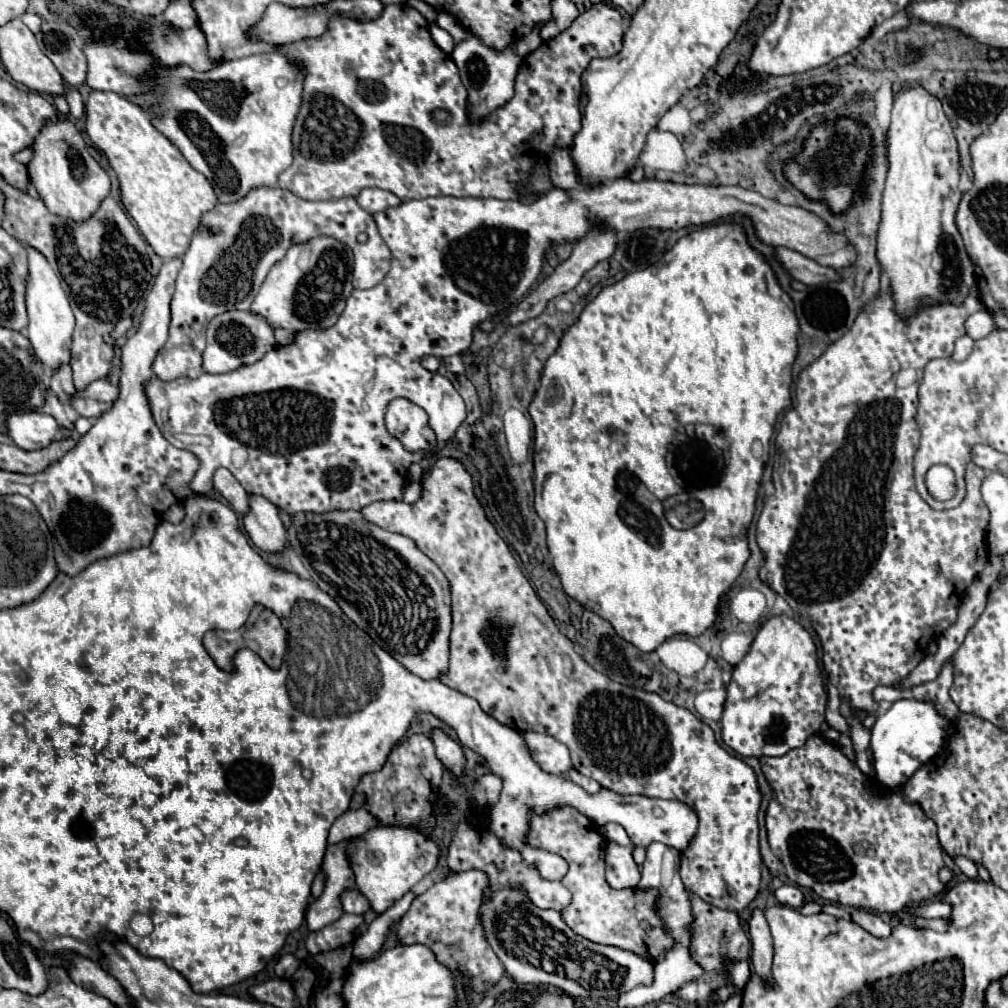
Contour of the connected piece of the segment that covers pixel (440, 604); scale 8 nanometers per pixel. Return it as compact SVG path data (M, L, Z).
M327 511L291 515L287 539L303 561L311 579L327 591L345 611L345 615L361 627L379 647L393 655L403 667L421 679L439 679L449 667L449 635L451 635L451 591L443 571L405 537L367 523L361 511Z

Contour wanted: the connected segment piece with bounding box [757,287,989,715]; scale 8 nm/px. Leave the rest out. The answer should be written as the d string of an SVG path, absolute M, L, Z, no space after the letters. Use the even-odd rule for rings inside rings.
M887 287L885 291L879 291L873 301L865 303L861 313L857 315L853 327L835 343L831 343L827 347L827 351L809 367L805 367L799 373L797 379L797 415L785 415L785 419L781 421L781 429L777 435L777 445L779 445L779 453L775 457L775 465L773 465L773 485L775 485L775 493L771 497L763 499L763 509L757 521L757 543L765 555L765 563L759 571L759 579L769 585L777 595L781 595L789 607L801 615L807 617L809 623L813 625L813 629L817 631L821 645L823 645L823 669L827 673L827 681L829 685L833 685L839 695L843 699L847 699L851 703L851 709L855 711L865 711L875 715L879 709L879 703L873 699L873 689L877 685L899 685L903 679L909 677L909 673L921 663L921 659L925 657L927 645L931 637L939 637L941 631L945 631L947 627L951 627L957 619L957 605L961 601L959 595L965 593L965 589L973 583L973 579L983 571L989 553L987 553L987 543L985 543L985 531L987 531L987 523L989 523L989 511L981 499L981 477L985 475L985 469L977 467L975 463L969 463L967 467L967 495L963 499L963 503L955 509L947 509L947 511L935 511L931 509L917 493L915 489L915 481L913 481L913 455L915 455L915 447L919 443L919 431L917 431L917 423L915 423L915 411L917 411L917 387L923 375L923 367L929 359L935 357L951 357L953 353L953 343L955 339L959 339L965 333L965 319L977 311L985 311L983 303L975 297L965 297L963 303L925 303L921 305L909 319L903 319L897 311L895 311L895 299L893 299L893 291L891 287ZM895 365L909 365L915 371L915 379L909 381L905 387L897 387L895 385Z

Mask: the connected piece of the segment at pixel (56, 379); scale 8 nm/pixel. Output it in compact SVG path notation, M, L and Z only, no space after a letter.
M61 363L49 377L49 389L59 397L61 403L69 403L71 395L75 393L73 381L71 381L71 367L69 363Z

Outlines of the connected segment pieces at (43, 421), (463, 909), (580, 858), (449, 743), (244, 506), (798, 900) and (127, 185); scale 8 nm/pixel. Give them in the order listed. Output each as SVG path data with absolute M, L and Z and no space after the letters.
M27 411L27 413L13 413L5 421L7 435L19 449L35 451L47 447L53 439L57 439L59 425L51 415Z
M479 869L471 871L449 871L449 875L423 895L417 895L397 925L397 941L401 945L421 943L427 945L437 961L449 967L453 973L459 973L463 979L463 987L473 993L485 993L503 977L503 965L497 955L491 951L489 943L485 943L481 921L477 919L477 907L483 899L483 889L489 883L489 875Z
M563 805L545 813L529 813L529 831L525 835L525 843L531 847L545 849L549 853L561 855L569 871L561 879L561 883L571 891L573 899L561 911L563 921L581 937L615 945L627 951L637 951L637 955L645 955L645 959L659 961L663 953L673 945L669 935L663 931L663 923L653 911L653 903L657 899L657 891L641 891L641 889L613 889L605 881L605 849L607 839L599 833L597 825L577 809Z
M435 729L433 731L433 739L435 743L435 749L437 749L437 757L441 759L441 763L451 769L455 775L463 773L463 763L465 763L465 757L463 757L463 751L461 751L461 745L455 743L451 737L447 737L443 731Z
M217 469L213 475L213 485L215 489L231 503L231 507L239 513L249 511L249 501L247 501L247 491L237 483L233 473L229 469Z
M781 885L779 889L775 889L775 899L781 905L795 907L795 909L803 905L803 893L797 887L793 887L793 885Z
M89 93L89 99L85 103L85 131L89 139L93 141L93 147L97 147L103 155L107 155L109 167L115 171L119 179L119 193L121 201L127 209L127 213L135 219L141 233L145 235L147 243L155 249L159 257L179 257L189 249L189 241L199 227L199 219L205 211L211 211L217 205L215 191L211 183L195 171L187 159L181 155L181 151L163 135L159 133L151 121L149 113L141 109L139 105L129 103L127 99L119 97L117 93Z

